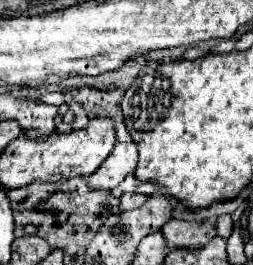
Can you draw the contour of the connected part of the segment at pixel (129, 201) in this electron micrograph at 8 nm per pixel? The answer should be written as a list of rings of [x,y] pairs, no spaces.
[[[125,192],[123,196],[121,196],[121,210],[125,212],[125,210],[131,210],[131,208],[137,208],[137,206],[141,206],[143,202],[147,200],[147,196],[145,194],[129,194],[129,192]]]

